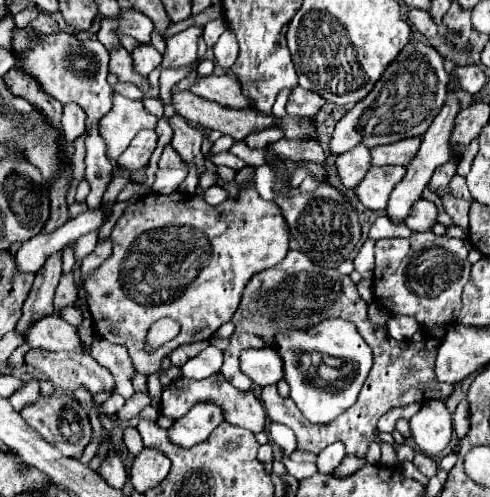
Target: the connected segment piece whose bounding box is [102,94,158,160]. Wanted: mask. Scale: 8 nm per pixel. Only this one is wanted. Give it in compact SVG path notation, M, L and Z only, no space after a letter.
M120 94L112 96L112 110L102 120L102 138L106 142L106 156L116 160L130 144L130 140L144 128L156 128L158 118L150 114L142 102L128 100Z

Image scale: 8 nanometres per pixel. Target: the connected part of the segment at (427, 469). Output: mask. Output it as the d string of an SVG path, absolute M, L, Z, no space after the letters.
M416 452L416 456L414 456L414 466L416 466L424 476L428 476L428 478L436 476L436 470L438 470L436 460L430 458L430 456L426 456L426 454L422 454L422 452Z

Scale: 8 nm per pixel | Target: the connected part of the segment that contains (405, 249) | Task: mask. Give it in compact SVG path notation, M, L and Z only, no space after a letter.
M432 230L412 232L410 238L376 240L376 268L374 268L374 300L390 314L406 314L418 320L424 330L434 326L450 326L456 322L456 314L462 308L462 290L470 280L468 248L462 238L436 236Z

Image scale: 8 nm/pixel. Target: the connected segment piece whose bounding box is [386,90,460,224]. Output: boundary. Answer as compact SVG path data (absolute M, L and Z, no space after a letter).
M450 90L450 92L448 92L448 100L446 100L446 104L444 104L444 108L440 110L438 120L434 120L434 122L432 122L432 128L428 128L428 132L424 134L422 146L420 146L418 154L416 154L416 156L412 158L412 162L406 166L406 176L404 176L402 182L394 188L394 192L392 192L390 200L388 200L388 208L386 208L386 210L388 210L388 218L390 218L394 224L402 224L402 220L408 216L412 204L414 204L416 200L420 200L422 190L428 186L428 182L430 182L434 170L436 170L440 164L444 164L444 162L452 156L452 154L450 154L450 148L448 148L448 136L452 134L452 120L454 120L454 116L458 116L458 112L460 112L460 104L456 102L456 92Z

